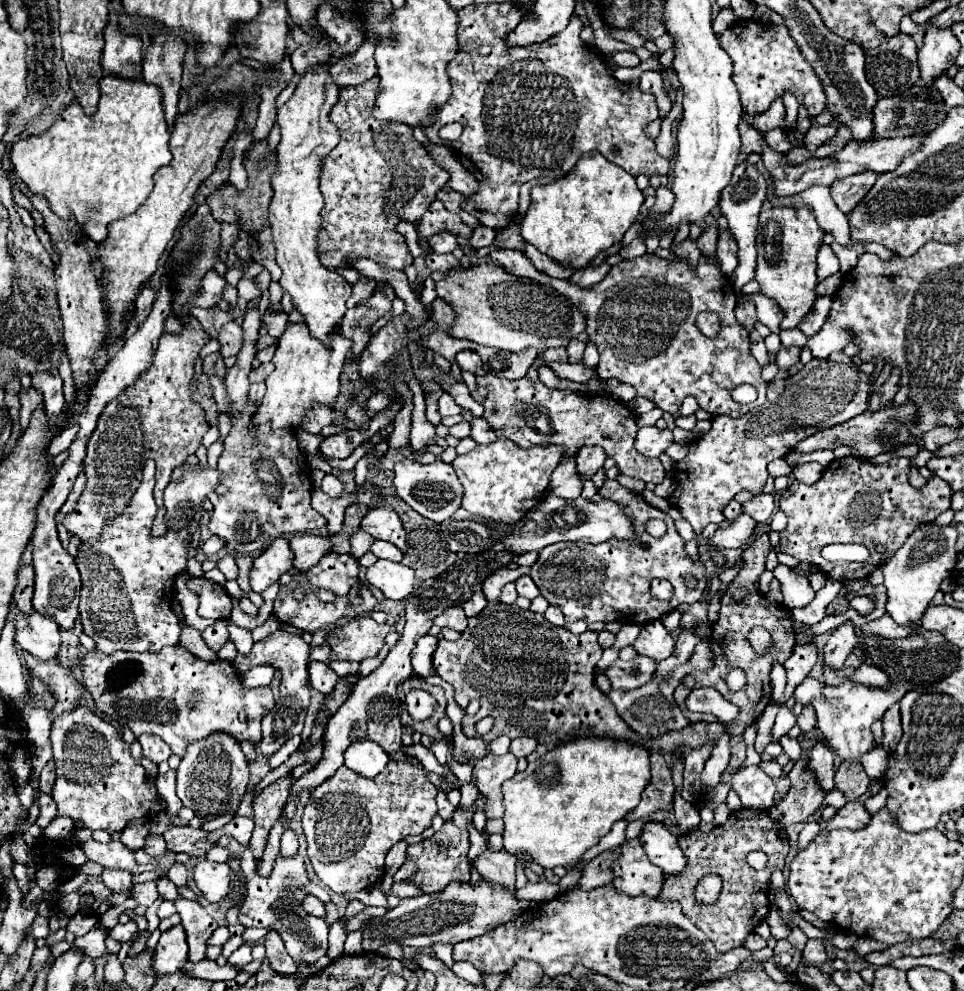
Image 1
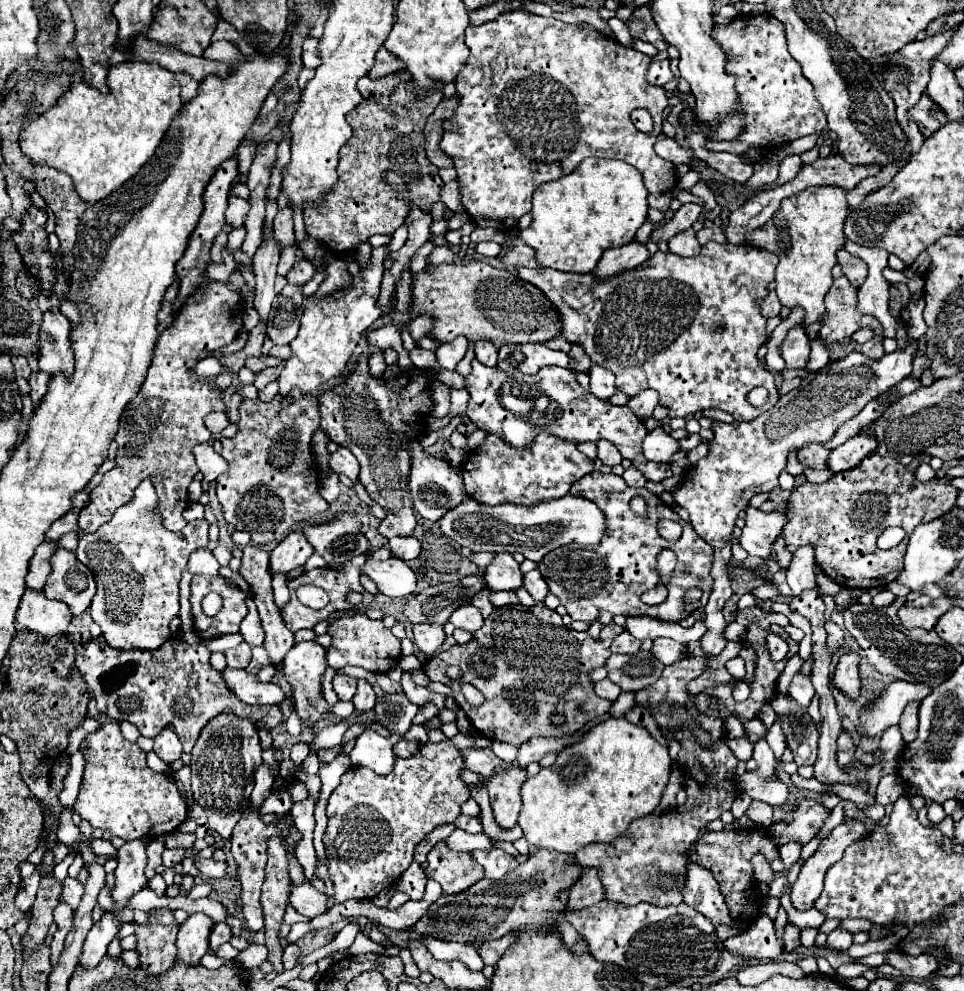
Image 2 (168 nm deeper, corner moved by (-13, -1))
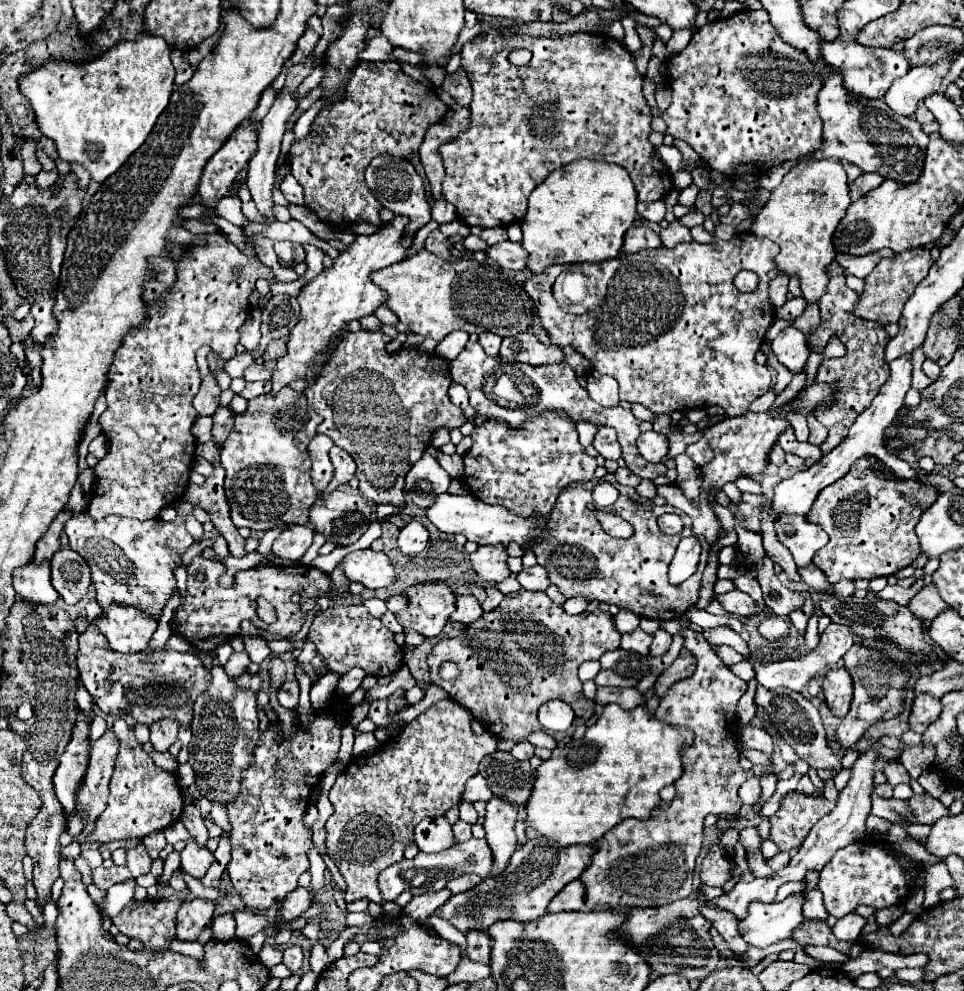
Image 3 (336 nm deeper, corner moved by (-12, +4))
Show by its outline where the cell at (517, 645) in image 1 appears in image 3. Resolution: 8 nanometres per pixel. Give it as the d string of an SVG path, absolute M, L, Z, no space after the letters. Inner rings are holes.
M520 590L514 594L504 596L500 606L492 612L486 612L480 616L480 620L472 622L470 626L464 628L454 638L444 638L440 640L430 656L428 656L428 666L430 666L430 676L432 682L448 692L452 700L462 704L466 710L476 716L476 720L492 732L496 738L520 738L526 740L528 734L534 730L544 730L542 724L538 722L538 708L548 702L548 700L564 700L566 704L572 706L576 718L574 726L570 726L566 732L548 732L554 740L564 740L566 736L572 736L576 726L588 724L592 718L592 708L594 702L586 700L582 694L582 682L578 678L578 666L586 660L598 660L604 652L620 648L620 632L614 626L612 614L604 614L602 610L596 612L582 612L578 616L570 616L562 610L562 606L554 604L546 592L530 592L530 590ZM444 662L454 662L460 668L458 678L454 680L444 680L440 678L440 666Z

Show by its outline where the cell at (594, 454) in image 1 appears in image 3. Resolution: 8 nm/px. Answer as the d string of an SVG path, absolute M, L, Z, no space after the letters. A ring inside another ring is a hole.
M608 426L598 428L598 432L594 436L594 448L606 460L618 460L620 458L620 444L616 440L616 432Z

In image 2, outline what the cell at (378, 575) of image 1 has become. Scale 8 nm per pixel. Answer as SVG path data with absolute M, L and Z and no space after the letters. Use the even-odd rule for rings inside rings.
M389 557L387 561L373 561L367 559L363 573L367 573L379 591L387 597L399 597L405 599L415 591L417 577L415 571L401 559Z

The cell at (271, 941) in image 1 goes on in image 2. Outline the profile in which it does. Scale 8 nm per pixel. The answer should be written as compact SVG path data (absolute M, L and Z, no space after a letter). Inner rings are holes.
M287 945L283 949L283 965L285 969L293 969L299 961L299 947L297 945Z

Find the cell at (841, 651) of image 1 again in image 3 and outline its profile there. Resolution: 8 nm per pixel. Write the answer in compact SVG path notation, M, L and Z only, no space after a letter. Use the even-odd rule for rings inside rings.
M832 668L822 680L822 694L830 712L844 718L852 702L852 678L846 668Z

